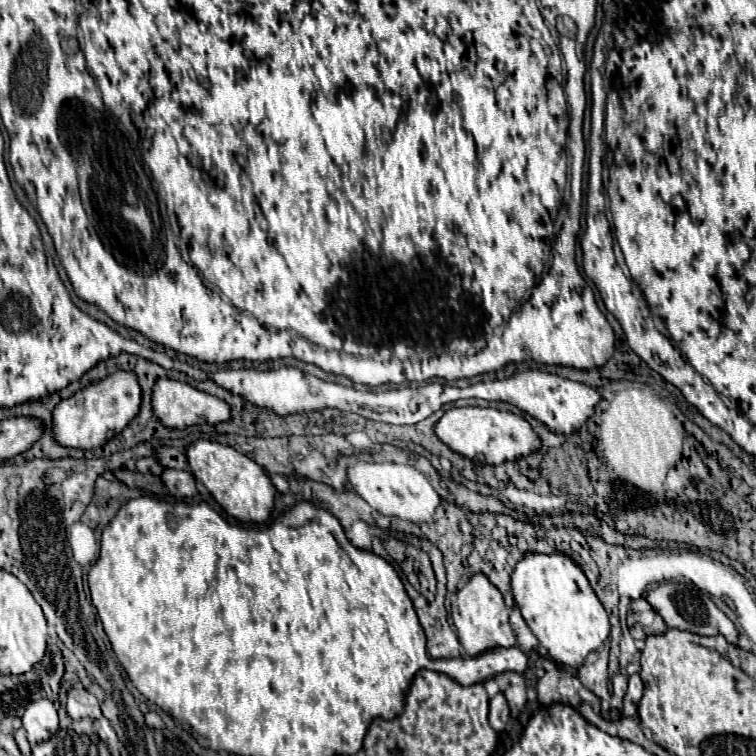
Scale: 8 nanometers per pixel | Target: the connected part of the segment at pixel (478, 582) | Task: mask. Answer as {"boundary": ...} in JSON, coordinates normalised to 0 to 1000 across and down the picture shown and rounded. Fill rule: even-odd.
{"boundary":[[[642,759],[623,762],[620,770],[604,783],[604,796],[597,802],[597,817],[604,831],[607,849],[620,868],[634,868],[652,857],[676,857],[684,849],[673,825],[673,807],[665,796],[665,788],[642,765]]]}

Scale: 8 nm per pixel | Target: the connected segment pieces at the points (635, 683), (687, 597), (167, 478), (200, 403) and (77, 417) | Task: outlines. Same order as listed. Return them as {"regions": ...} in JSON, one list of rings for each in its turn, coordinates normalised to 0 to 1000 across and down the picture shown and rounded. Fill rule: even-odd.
{"regions":[[[[837,892],[832,897],[832,913],[827,918],[827,939],[824,939],[827,942],[827,950],[843,944],[843,931],[848,926],[848,921],[851,921],[851,902],[848,902],[845,892]]],[[[898,770],[874,772],[856,786],[856,796],[877,815],[877,820],[885,831],[909,833],[909,836],[919,836],[919,839],[927,839],[927,841],[956,839],[964,852],[975,854],[978,836],[975,836],[972,825],[943,799],[943,794],[938,791],[935,783],[922,780],[917,772],[898,772]]],[[[218,622],[216,624],[216,638],[221,643],[221,648],[226,651],[226,656],[234,659],[245,659],[245,656],[258,656],[261,653],[261,643],[258,643],[258,632],[253,624],[247,622]]],[[[213,500],[202,508],[200,540],[208,558],[224,569],[231,569],[231,566],[239,569],[258,561],[290,561],[303,556],[303,537],[298,532],[292,532],[290,526],[282,526],[279,521],[263,519],[250,508],[242,508],[237,503],[224,503],[224,500]]],[[[155,489],[152,495],[142,497],[139,503],[120,508],[110,516],[104,516],[102,521],[97,521],[89,529],[81,529],[73,542],[70,542],[70,579],[78,590],[86,593],[104,593],[104,595],[120,595],[128,590],[142,587],[149,577],[160,574],[160,569],[179,553],[181,542],[187,534],[187,511],[181,511],[181,500],[176,500],[176,495],[165,492],[165,489]]]]}

